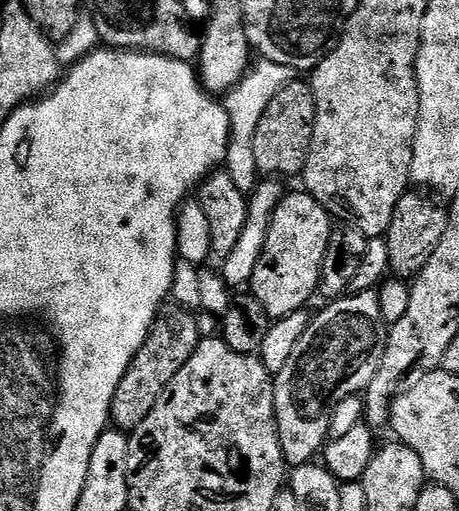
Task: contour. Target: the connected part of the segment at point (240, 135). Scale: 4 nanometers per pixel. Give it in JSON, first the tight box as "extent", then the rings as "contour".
{"extent":[223,59,297,196],"contour":[[[261,59],[248,70],[246,77],[224,96],[223,104],[231,127],[231,141],[227,146],[225,169],[229,173],[229,178],[237,184],[237,189],[241,189],[241,193],[245,196],[250,196],[255,186],[261,182],[257,169],[257,156],[253,153],[253,137],[256,136],[257,124],[261,121],[266,106],[281,89],[294,82],[296,77],[297,72],[294,67],[277,65]]]}

